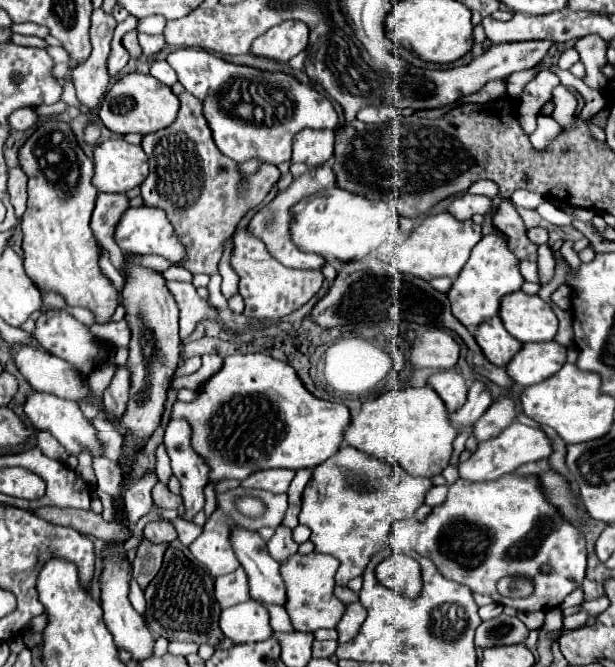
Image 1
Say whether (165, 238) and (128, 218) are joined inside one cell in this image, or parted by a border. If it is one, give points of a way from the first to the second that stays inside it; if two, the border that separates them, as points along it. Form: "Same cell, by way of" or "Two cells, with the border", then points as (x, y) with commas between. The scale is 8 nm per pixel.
Same cell, by way of (158, 246), (152, 235)

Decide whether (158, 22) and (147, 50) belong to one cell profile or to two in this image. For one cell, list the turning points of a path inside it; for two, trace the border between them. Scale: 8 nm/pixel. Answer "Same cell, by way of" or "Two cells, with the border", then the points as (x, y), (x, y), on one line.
Two cells, with the border (137, 33), (144, 33), (150, 36), (163, 35)

